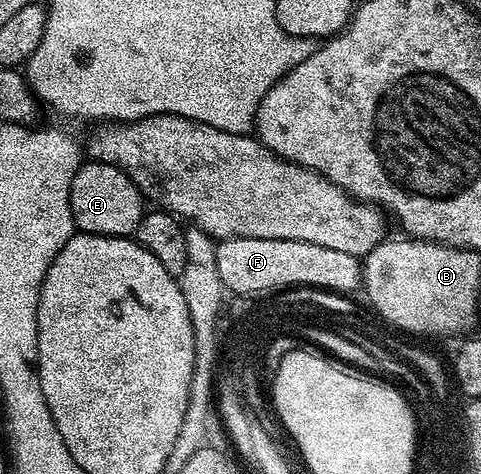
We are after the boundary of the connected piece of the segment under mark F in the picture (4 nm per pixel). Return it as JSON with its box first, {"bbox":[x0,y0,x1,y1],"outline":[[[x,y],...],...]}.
{"bbox":[216,237,362,297],"outline":[[[228,237],[217,242],[218,250],[216,251],[216,271],[220,271],[220,279],[227,290],[239,293],[242,297],[254,297],[257,293],[273,293],[289,290],[295,287],[313,287],[319,290],[329,291],[333,294],[350,295],[355,288],[356,290],[362,284],[362,261],[352,255],[347,255],[344,251],[331,251],[328,247],[320,247],[316,243],[304,243],[303,241],[285,241],[284,239],[252,239],[251,237]]]}

